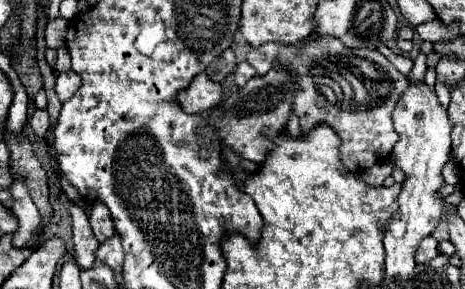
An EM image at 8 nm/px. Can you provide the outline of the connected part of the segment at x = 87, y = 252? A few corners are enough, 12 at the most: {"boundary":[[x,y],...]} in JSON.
{"boundary":[[69,198],[75,256],[81,268],[91,268],[99,248],[87,214]]}

